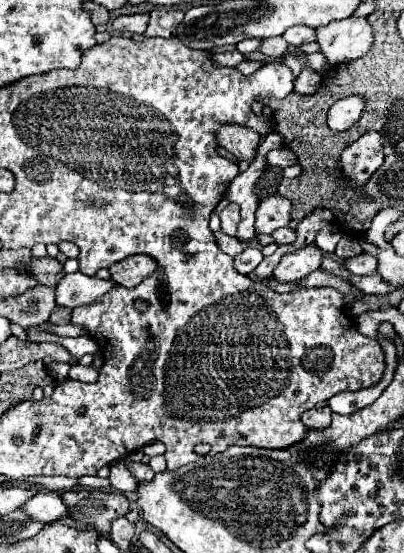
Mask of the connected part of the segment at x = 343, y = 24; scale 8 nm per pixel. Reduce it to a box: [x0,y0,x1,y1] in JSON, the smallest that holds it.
[316,16,374,64]

